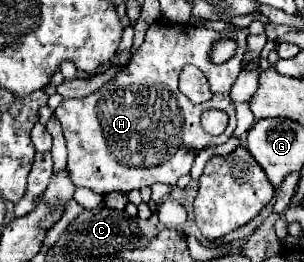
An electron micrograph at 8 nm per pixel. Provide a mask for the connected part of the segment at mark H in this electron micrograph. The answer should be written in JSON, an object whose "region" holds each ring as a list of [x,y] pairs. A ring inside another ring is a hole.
{"region":[[[153,22],[147,30],[145,42],[115,80],[85,98],[67,98],[57,106],[55,118],[61,122],[67,142],[67,172],[71,182],[105,196],[111,192],[127,194],[157,182],[175,184],[181,176],[189,174],[199,150],[225,144],[235,130],[235,108],[231,106],[229,90],[241,72],[247,36],[249,32],[221,34],[189,24],[177,26]],[[219,40],[235,40],[237,52],[227,62],[213,64],[209,62],[209,50]],[[189,62],[201,68],[209,80],[213,100],[193,104],[183,92],[179,92],[179,74]],[[211,108],[229,114],[229,126],[221,136],[211,136],[201,128],[201,112]]]}

